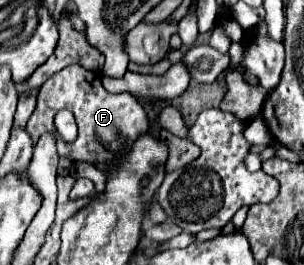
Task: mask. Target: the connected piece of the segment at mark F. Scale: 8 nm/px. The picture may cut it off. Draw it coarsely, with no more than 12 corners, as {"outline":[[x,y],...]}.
{"outline":[[65,67],[43,83],[27,131],[37,141],[69,109],[79,135],[59,155],[113,161],[149,129],[133,95],[107,93],[99,73]]}

